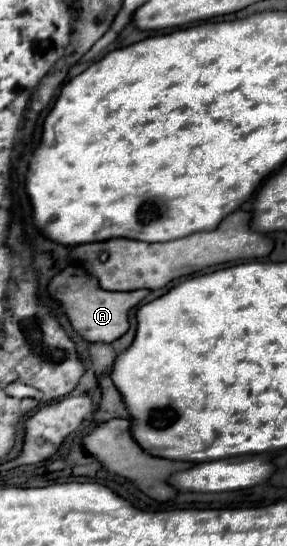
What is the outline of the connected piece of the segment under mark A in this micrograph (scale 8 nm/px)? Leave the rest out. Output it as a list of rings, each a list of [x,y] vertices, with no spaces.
[[[71,264],[65,270],[61,270],[59,274],[55,274],[51,278],[47,290],[61,304],[61,308],[63,308],[65,316],[69,318],[73,330],[83,340],[103,342],[103,344],[109,344],[109,342],[121,338],[127,332],[127,328],[129,328],[127,312],[147,296],[147,290],[135,290],[135,292],[101,290],[99,284],[95,282],[95,278],[87,276],[87,272],[77,264]]]

